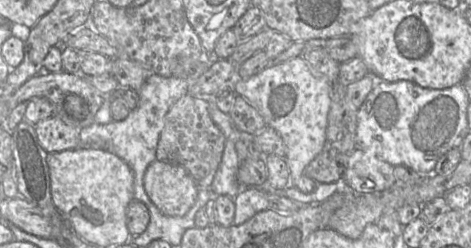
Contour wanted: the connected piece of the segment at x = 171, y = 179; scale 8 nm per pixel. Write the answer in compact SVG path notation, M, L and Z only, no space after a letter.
M157 159L145 172L144 187L151 201L167 216L185 215L198 196L195 180L182 165Z

